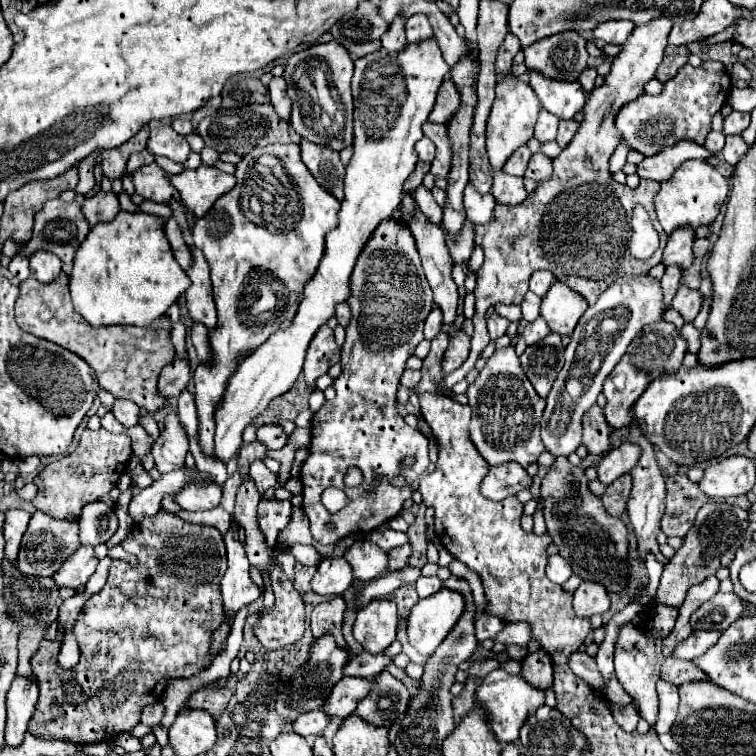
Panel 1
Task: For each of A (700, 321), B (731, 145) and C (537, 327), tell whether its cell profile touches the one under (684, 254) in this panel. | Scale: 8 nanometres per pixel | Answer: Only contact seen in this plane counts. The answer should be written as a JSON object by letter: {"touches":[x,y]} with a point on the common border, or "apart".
{"A":"apart","B":"apart","C":"apart"}

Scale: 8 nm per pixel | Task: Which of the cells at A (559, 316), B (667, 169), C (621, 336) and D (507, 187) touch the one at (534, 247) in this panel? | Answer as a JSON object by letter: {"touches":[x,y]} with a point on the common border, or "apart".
{"A":{"touches":[574,291]},"B":{"touches":[651,179]},"C":{"touches":[615,281]},"D":{"touches":[512,205]}}

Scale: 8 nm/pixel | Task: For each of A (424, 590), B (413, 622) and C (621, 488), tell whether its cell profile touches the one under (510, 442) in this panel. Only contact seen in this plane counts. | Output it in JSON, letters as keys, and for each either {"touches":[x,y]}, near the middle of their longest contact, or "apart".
{"A":"apart","B":"apart","C":"apart"}

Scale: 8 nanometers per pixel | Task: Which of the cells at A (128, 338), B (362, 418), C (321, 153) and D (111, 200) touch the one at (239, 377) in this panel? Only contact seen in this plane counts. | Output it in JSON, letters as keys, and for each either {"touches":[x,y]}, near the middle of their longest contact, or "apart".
{"A":"apart","B":{"touches":[360,254]},"C":{"touches":[343,184]},"D":"apart"}

